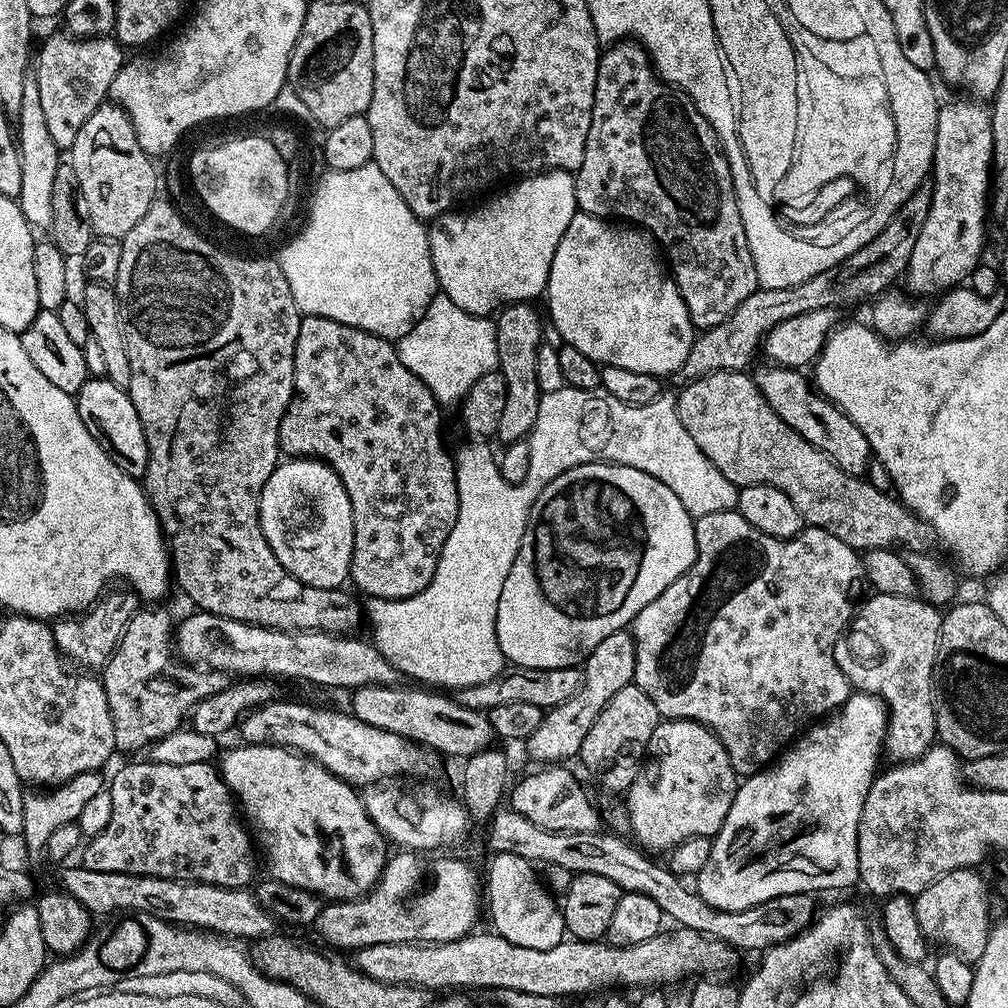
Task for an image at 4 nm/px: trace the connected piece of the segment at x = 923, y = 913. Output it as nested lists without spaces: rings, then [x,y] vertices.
[[[959,868],[938,878],[915,898],[918,926],[945,949],[962,954],[964,960],[975,962],[986,950],[988,924],[988,884],[976,868]]]

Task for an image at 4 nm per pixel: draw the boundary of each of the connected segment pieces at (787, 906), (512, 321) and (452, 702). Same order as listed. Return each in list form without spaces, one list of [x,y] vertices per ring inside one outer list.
[[[511,810],[497,811],[487,828],[488,844],[493,853],[518,854],[533,862],[544,860],[545,865],[563,866],[573,874],[602,874],[602,878],[610,878],[610,882],[619,886],[621,893],[637,892],[646,894],[646,898],[654,898],[665,917],[669,921],[677,920],[675,923],[679,927],[698,930],[703,936],[713,936],[741,953],[763,953],[774,945],[789,940],[791,936],[797,936],[813,923],[818,915],[818,907],[816,908],[815,902],[812,901],[815,899],[806,892],[770,898],[746,910],[727,912],[712,908],[689,885],[687,888],[684,885],[687,883],[669,867],[663,863],[655,864],[652,861],[655,859],[647,851],[637,847],[631,839],[608,830],[547,832],[542,830],[542,826],[534,826],[530,818]]]
[[[528,302],[509,304],[499,309],[495,317],[498,342],[498,371],[506,378],[506,406],[498,418],[495,439],[507,446],[525,439],[538,422],[538,406],[542,395],[538,386],[538,350],[544,338],[545,321]]]
[[[371,684],[355,689],[351,693],[351,715],[370,726],[378,726],[378,730],[390,730],[390,734],[398,734],[402,738],[413,740],[415,744],[431,748],[444,758],[467,758],[493,743],[494,733],[483,711],[462,706],[451,695],[440,690],[429,690],[424,686],[400,687],[396,684]]]

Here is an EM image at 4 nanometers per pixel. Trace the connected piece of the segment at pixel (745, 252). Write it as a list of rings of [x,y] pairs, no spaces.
[[[624,39],[603,49],[598,66],[598,78],[594,86],[594,110],[590,114],[590,134],[586,134],[586,154],[582,158],[582,166],[574,175],[576,177],[576,207],[579,211],[591,216],[619,218],[629,225],[639,226],[651,233],[670,265],[672,279],[676,281],[678,290],[686,302],[693,329],[713,328],[726,322],[726,318],[730,318],[733,310],[742,306],[742,302],[746,302],[746,298],[750,298],[750,294],[756,292],[758,285],[754,270],[754,258],[750,254],[750,246],[746,242],[746,230],[742,230],[742,218],[738,214],[738,202],[732,185],[732,174],[728,159],[724,157],[718,134],[714,134],[714,126],[710,126],[710,122],[706,118],[702,118],[702,110],[698,110],[698,106],[684,89],[665,83],[657,75],[647,49],[640,43]]]

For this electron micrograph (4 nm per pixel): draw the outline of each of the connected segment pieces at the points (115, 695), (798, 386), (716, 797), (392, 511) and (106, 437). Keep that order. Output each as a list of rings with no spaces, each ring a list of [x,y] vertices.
[[[148,606],[136,612],[112,651],[112,657],[102,669],[102,683],[106,690],[106,702],[110,706],[110,718],[114,722],[117,749],[121,753],[136,752],[139,748],[140,751],[147,750],[154,742],[166,738],[166,734],[174,734],[189,719],[192,709],[202,702],[202,698],[210,698],[210,694],[226,690],[229,682],[227,672],[197,668],[180,659],[174,647],[174,619],[170,613],[163,612],[160,606]]]
[[[767,366],[754,372],[754,379],[762,398],[810,446],[814,446],[822,454],[826,454],[846,474],[863,477],[867,473],[868,465],[873,459],[872,448],[866,442],[866,434],[858,430],[858,426],[850,417],[841,410],[837,404],[828,401],[821,392],[817,392],[815,387],[804,377],[805,373],[798,368],[782,368],[779,366]]]
[[[661,719],[646,749],[646,767],[626,793],[631,835],[641,849],[652,854],[667,853],[692,836],[711,838],[726,822],[726,814],[734,802],[737,787],[738,777],[732,769],[728,752],[716,733],[699,724],[697,720]]]
[[[304,316],[304,317],[303,317],[303,319],[301,319],[301,322],[300,322],[300,325],[299,325],[299,326],[298,326],[298,342],[297,342],[297,343],[296,343],[296,349],[295,349],[295,350],[294,350],[294,390],[293,390],[293,391],[292,391],[292,397],[291,397],[291,398],[290,398],[290,406],[289,406],[289,407],[288,407],[288,409],[287,409],[287,410],[286,410],[286,414],[285,414],[285,415],[284,415],[284,417],[283,417],[283,418],[282,418],[282,426],[281,426],[281,427],[280,427],[280,450],[281,450],[281,453],[283,453],[283,455],[284,455],[284,456],[285,456],[285,457],[288,457],[288,458],[311,458],[311,459],[313,459],[313,460],[321,460],[321,461],[322,461],[322,463],[324,463],[324,464],[329,464],[329,465],[330,465],[330,466],[331,466],[331,467],[332,467],[332,469],[333,469],[333,470],[334,470],[334,474],[338,474],[338,478],[339,478],[339,479],[340,479],[340,481],[341,481],[341,482],[342,482],[342,486],[343,486],[343,487],[344,487],[344,489],[345,489],[345,490],[346,490],[346,494],[347,494],[347,495],[348,495],[348,497],[349,497],[349,498],[350,498],[350,506],[351,506],[351,507],[352,507],[352,517],[353,517],[353,518],[354,518],[354,534],[355,534],[355,535],[356,535],[356,549],[354,549],[354,550],[353,550],[353,551],[352,551],[352,571],[351,571],[351,573],[350,573],[350,580],[351,580],[351,583],[353,583],[353,582],[354,582],[354,583],[356,583],[356,584],[357,584],[357,586],[358,586],[358,587],[360,587],[360,588],[361,588],[361,590],[362,590],[362,591],[364,591],[364,592],[365,592],[365,594],[366,594],[366,595],[365,595],[365,597],[368,597],[368,598],[371,598],[371,599],[373,599],[373,600],[401,600],[401,599],[402,599],[402,598],[410,598],[410,597],[411,597],[411,596],[413,596],[413,595],[414,595],[414,594],[418,594],[418,593],[419,593],[419,592],[421,592],[421,591],[422,591],[422,590],[426,590],[426,586],[430,586],[430,578],[434,578],[434,570],[438,570],[438,558],[439,558],[439,557],[440,557],[440,555],[441,555],[441,554],[442,554],[442,546],[446,546],[446,538],[447,538],[447,537],[448,537],[448,535],[449,535],[449,534],[450,534],[450,530],[451,530],[451,529],[452,529],[452,527],[453,527],[453,526],[454,526],[454,522],[455,522],[455,521],[456,521],[456,519],[457,519],[457,518],[458,518],[458,510],[459,510],[459,509],[460,509],[460,499],[459,499],[459,498],[458,498],[458,482],[457,482],[457,481],[456,481],[456,462],[455,462],[455,459],[454,459],[454,456],[453,456],[453,453],[452,453],[452,452],[451,452],[451,451],[450,451],[450,448],[449,448],[449,452],[448,452],[448,448],[447,448],[447,446],[446,446],[446,445],[444,445],[444,432],[443,432],[443,430],[442,430],[442,429],[440,429],[440,412],[442,412],[442,406],[441,406],[441,404],[440,404],[440,403],[438,403],[438,401],[437,401],[437,400],[436,400],[436,399],[435,399],[435,398],[434,398],[434,394],[430,394],[430,390],[429,390],[429,389],[428,389],[428,387],[427,387],[427,386],[426,386],[426,385],[424,385],[424,383],[423,383],[423,382],[422,382],[422,378],[418,378],[418,377],[417,377],[417,376],[415,376],[415,375],[414,375],[414,374],[413,374],[413,372],[411,372],[411,371],[410,371],[410,370],[406,370],[406,366],[402,366],[402,358],[401,358],[401,357],[400,357],[400,356],[399,356],[399,355],[398,355],[398,354],[397,354],[397,352],[396,352],[396,344],[395,344],[395,343],[393,343],[393,341],[391,341],[391,340],[384,340],[384,339],[382,339],[382,337],[380,337],[380,336],[375,336],[375,335],[374,335],[374,334],[370,334],[370,333],[369,333],[369,332],[367,332],[367,331],[366,331],[366,330],[362,330],[362,329],[361,329],[361,328],[355,328],[355,327],[354,327],[354,326],[346,326],[346,325],[345,325],[345,324],[343,324],[343,323],[342,323],[342,322],[334,322],[334,318],[322,318],[322,317],[321,317],[321,316]]]
[[[90,378],[75,393],[74,399],[78,418],[82,418],[82,426],[95,433],[101,446],[108,451],[108,456],[126,474],[143,478],[148,465],[148,447],[142,422],[138,418],[138,410],[134,410],[134,402],[128,397],[125,389],[114,386],[107,378]]]

